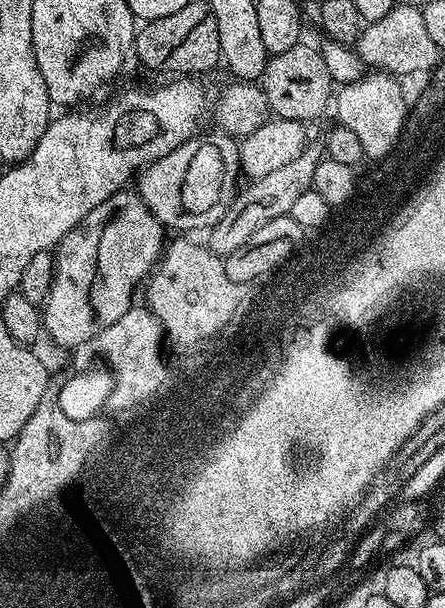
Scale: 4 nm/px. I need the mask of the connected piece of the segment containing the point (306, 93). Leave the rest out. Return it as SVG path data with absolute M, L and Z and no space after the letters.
M301 43L290 47L290 51L271 54L258 82L266 95L269 110L282 119L294 119L311 123L328 109L328 100L332 97L334 82L319 48L315 44Z

